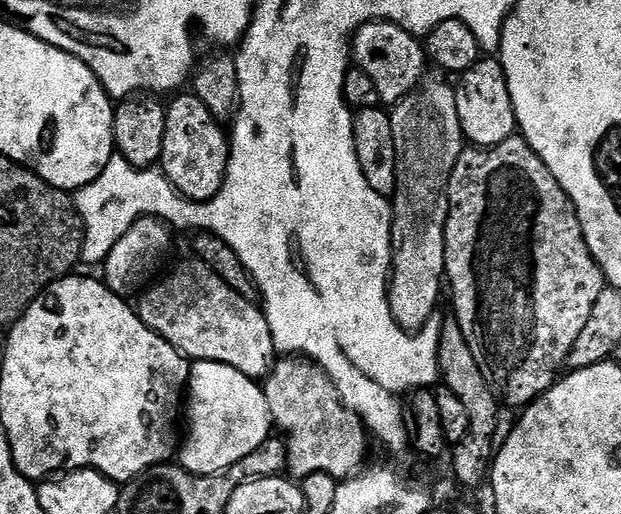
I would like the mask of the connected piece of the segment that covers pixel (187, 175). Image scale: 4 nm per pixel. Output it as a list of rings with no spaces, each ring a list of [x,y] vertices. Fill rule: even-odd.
[[[185,94],[177,95],[166,111],[166,138],[162,142],[162,154],[159,167],[164,177],[171,182],[177,190],[188,200],[209,200],[222,190],[226,170],[228,169],[228,154],[230,140],[222,129],[221,121],[206,110],[202,98]]]

